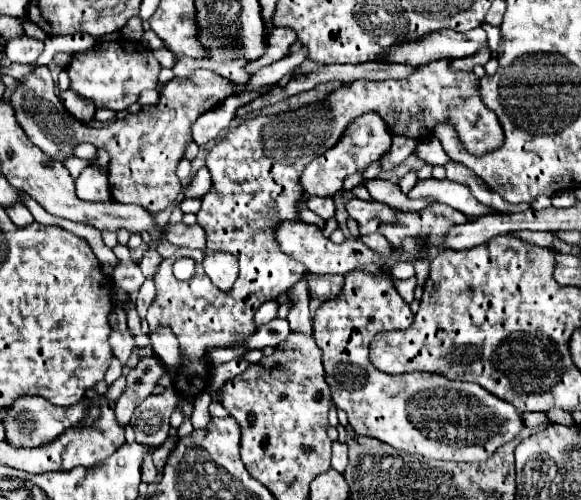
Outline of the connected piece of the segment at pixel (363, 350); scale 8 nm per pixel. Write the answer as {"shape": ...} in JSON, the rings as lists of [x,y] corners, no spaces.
{"shape":[[[360,270],[344,276],[346,284],[342,292],[324,302],[314,316],[314,340],[322,350],[322,362],[326,370],[326,382],[332,390],[332,402],[336,408],[348,414],[348,422],[356,434],[378,438],[392,448],[406,454],[420,454],[436,460],[454,460],[454,462],[482,462],[488,460],[498,446],[510,442],[524,428],[520,412],[512,404],[496,398],[488,390],[472,382],[454,382],[442,374],[428,372],[408,372],[408,374],[386,374],[376,370],[368,360],[368,344],[376,332],[408,328],[414,320],[410,306],[396,292],[388,278],[370,276]]]}

